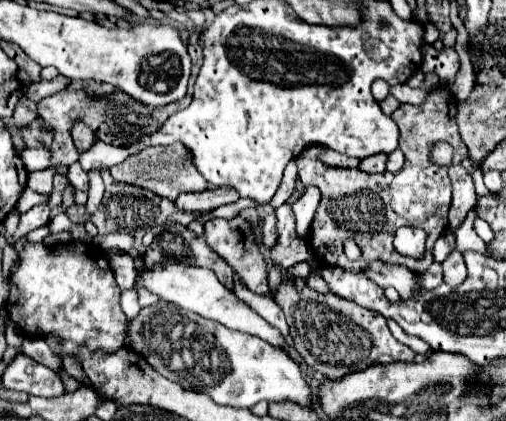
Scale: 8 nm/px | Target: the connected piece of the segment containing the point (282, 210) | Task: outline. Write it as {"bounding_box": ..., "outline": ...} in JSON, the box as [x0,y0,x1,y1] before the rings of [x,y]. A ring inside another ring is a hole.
{"bounding_box":[271,203,313,269],"outline":[[[285,203],[279,209],[275,209],[275,213],[277,213],[279,243],[275,247],[271,247],[273,263],[279,265],[281,269],[287,269],[301,261],[307,261],[313,251],[311,251],[309,241],[301,239],[295,233],[295,215],[291,211],[291,205]]]}

